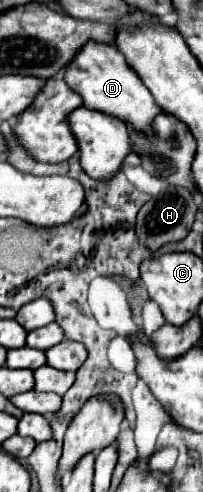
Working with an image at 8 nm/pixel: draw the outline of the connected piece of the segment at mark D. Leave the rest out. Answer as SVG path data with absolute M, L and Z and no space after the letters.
M84 43L84 47L76 51L76 59L64 67L64 81L82 97L86 107L106 111L126 123L132 123L132 127L140 131L150 131L152 117L162 111L138 75L126 65L124 55L114 45L108 47L108 43Z

